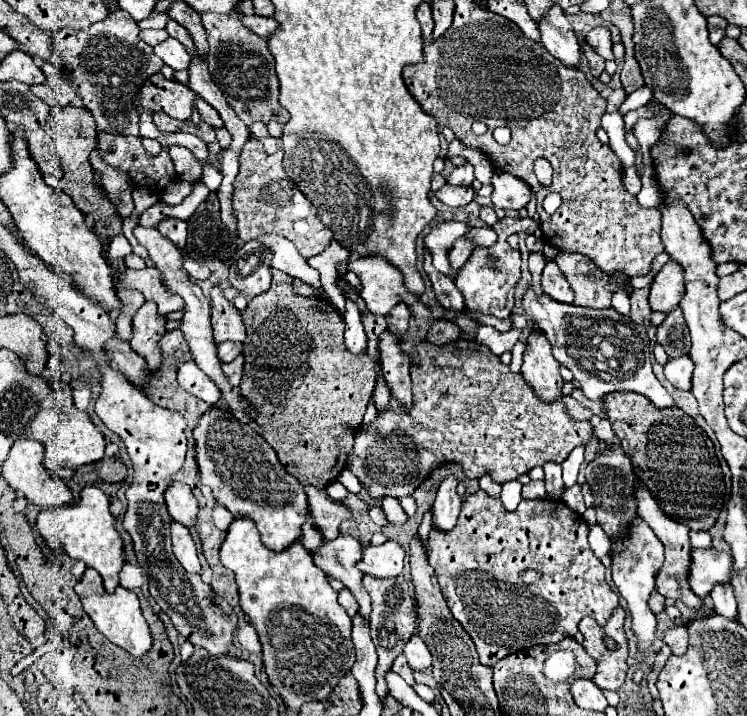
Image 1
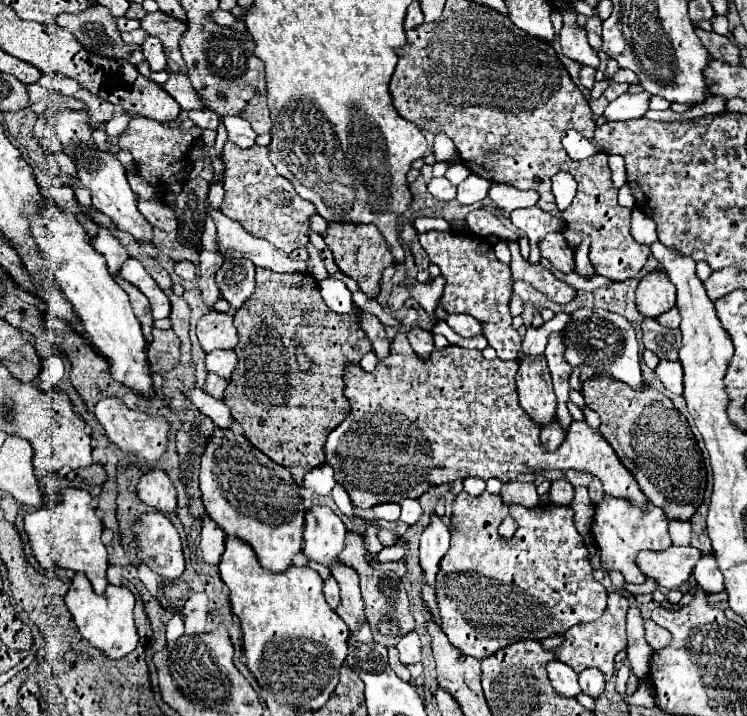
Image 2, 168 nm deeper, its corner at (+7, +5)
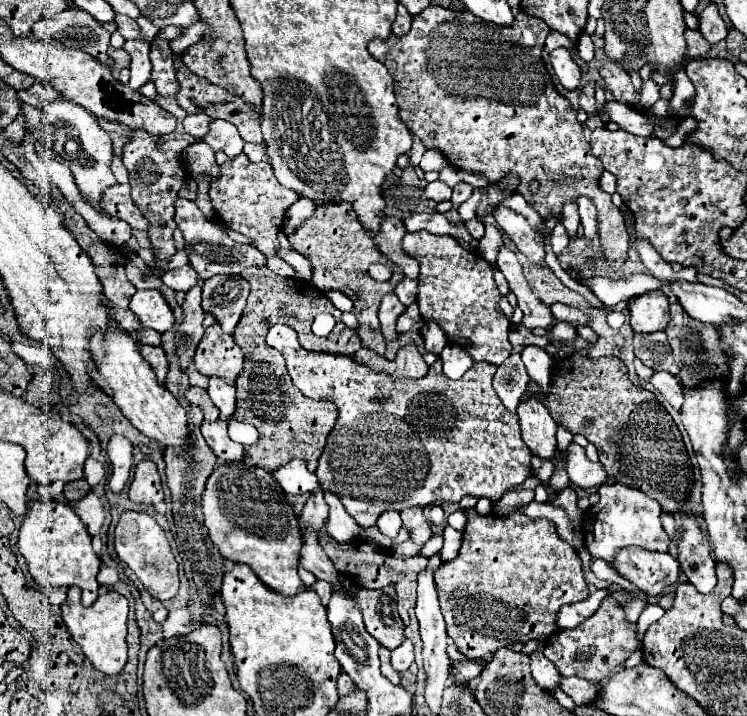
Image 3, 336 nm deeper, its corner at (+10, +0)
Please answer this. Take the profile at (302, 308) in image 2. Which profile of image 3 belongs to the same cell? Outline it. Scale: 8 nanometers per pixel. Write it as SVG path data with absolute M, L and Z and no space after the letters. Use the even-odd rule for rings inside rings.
M262 267L244 269L240 273L250 283L250 297L246 309L234 329L234 339L244 353L244 371L236 379L236 413L232 419L242 423L252 423L260 431L260 439L254 445L246 445L246 453L264 469L276 471L292 459L302 459L308 471L316 469L318 457L326 445L328 433L336 423L336 407L328 401L314 401L304 397L300 389L290 387L288 371L284 365L282 353L276 353L266 343L268 327L274 323L290 325L308 351L330 351L330 353L346 353L354 355L362 343L354 329L346 327L340 321L340 311L324 297L324 293L310 283L296 277L280 277L274 273L266 273ZM318 313L330 313L336 317L336 325L328 337L316 337L310 329L314 317Z

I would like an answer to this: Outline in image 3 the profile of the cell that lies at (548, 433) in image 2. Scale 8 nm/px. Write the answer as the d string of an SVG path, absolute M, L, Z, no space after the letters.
M532 455L532 471L540 481L548 481L554 471L554 461L544 461L542 457Z

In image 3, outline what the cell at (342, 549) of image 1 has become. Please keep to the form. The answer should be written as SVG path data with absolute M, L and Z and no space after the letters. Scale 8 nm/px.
M316 489L310 499L306 501L302 513L300 513L300 531L312 529L314 533L326 533L326 521L328 521L328 505L324 501L324 491Z

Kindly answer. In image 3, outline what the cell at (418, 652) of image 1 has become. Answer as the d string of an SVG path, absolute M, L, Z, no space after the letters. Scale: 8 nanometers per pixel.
M406 639L396 651L392 651L392 667L398 673L406 673L408 667L414 663L414 645L410 639Z

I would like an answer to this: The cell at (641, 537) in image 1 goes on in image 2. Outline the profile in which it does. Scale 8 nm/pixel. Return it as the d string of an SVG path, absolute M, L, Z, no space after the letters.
M603 496L603 500L595 506L595 516L593 516L593 528L591 534L595 538L595 544L601 552L601 562L603 568L607 570L619 570L627 582L631 584L643 584L645 576L639 572L635 564L637 552L643 548L647 550L663 550L671 546L671 538L667 532L667 516L663 514L661 508L647 504L647 506L637 506L625 498L613 498L613 496Z

